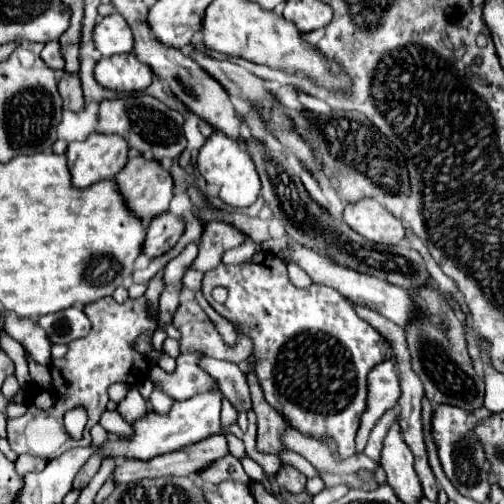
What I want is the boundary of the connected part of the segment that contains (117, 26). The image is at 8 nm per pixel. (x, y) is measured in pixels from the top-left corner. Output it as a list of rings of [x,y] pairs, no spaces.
[[[121,14],[105,16],[93,32],[95,48],[101,52],[101,56],[115,56],[125,54],[133,50],[133,34],[127,24],[127,20]]]

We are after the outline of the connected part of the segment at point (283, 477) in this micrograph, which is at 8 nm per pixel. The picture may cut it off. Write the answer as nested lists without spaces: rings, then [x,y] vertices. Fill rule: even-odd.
[[[281,466],[281,470],[277,472],[277,482],[291,494],[299,494],[301,490],[305,490],[305,476],[291,466]]]

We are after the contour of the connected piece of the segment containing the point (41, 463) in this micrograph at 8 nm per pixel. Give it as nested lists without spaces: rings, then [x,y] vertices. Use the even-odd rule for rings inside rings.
[[[21,454],[19,460],[15,462],[15,468],[21,476],[25,476],[27,472],[41,472],[45,468],[47,460],[41,460],[41,458],[35,458],[35,456],[25,456]]]

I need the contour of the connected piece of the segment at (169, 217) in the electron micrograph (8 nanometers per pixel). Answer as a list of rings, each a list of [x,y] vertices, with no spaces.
[[[163,212],[155,216],[147,228],[143,252],[151,258],[165,254],[169,248],[175,246],[183,230],[185,230],[185,220],[181,216],[175,216],[171,212]]]

